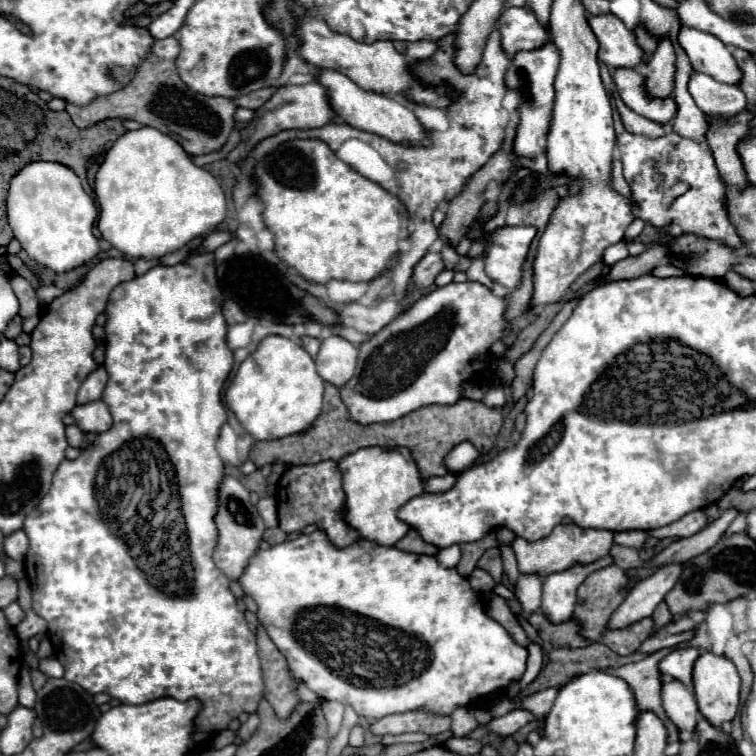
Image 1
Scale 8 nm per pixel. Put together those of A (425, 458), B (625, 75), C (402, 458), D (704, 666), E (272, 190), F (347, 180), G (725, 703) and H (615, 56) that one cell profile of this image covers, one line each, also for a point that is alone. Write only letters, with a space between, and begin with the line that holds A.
A
B
C
D G
E F
H

